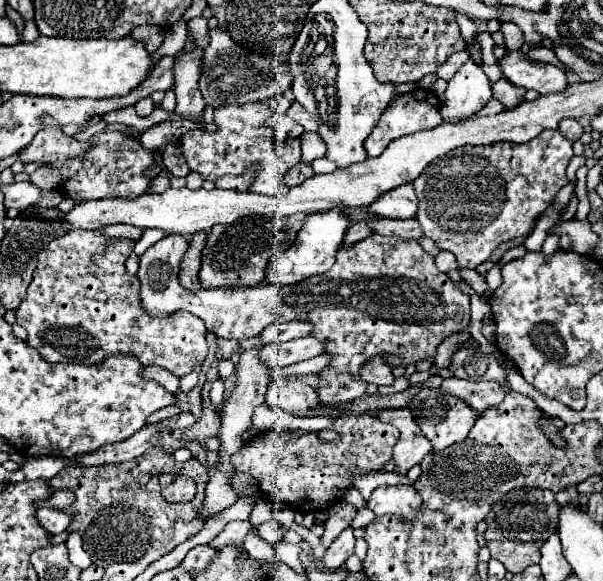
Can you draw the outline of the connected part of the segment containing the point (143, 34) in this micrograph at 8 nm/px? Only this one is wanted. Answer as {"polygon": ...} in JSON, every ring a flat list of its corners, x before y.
{"polygon":[[150,26,150,28,134,28,134,32,130,32,130,38,136,40,136,42,142,42,144,48,148,50,148,54,154,54,160,48,162,40,164,40,164,30,154,28,154,26]]}

